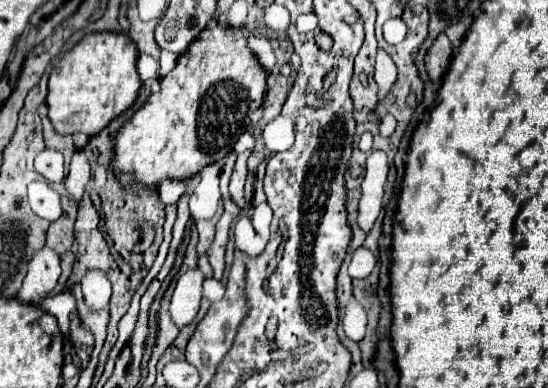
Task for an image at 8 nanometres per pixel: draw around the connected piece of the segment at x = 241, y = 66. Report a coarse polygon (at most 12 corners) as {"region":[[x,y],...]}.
{"region":[[208,24],[116,134],[128,186],[232,152],[268,72]]}

